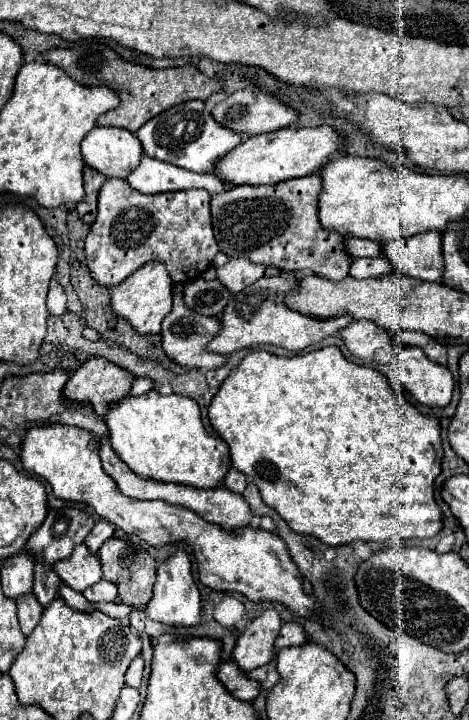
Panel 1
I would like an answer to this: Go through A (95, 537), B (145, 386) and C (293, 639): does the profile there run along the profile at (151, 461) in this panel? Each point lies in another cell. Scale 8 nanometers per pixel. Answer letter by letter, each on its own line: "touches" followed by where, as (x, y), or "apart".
A: apart
B: touches (141, 394)
C: apart

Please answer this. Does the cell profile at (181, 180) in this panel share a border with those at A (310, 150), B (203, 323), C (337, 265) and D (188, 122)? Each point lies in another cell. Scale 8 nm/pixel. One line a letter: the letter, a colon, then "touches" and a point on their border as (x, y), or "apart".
A: touches (221, 179)
B: apart
C: touches (221, 192)
D: touches (177, 165)

